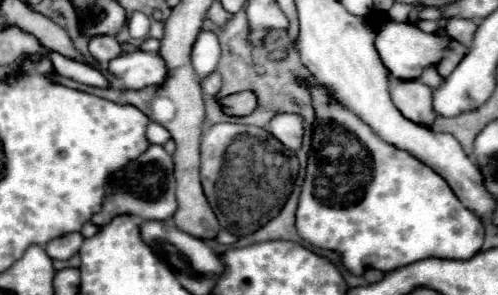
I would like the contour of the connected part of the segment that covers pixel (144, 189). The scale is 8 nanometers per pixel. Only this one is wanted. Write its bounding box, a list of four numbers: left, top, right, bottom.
[91,144,177,226]

